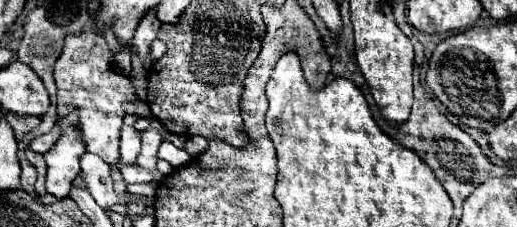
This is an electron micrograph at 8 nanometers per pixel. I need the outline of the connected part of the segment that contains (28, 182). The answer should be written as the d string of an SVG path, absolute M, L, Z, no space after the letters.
M22 158L22 160L20 160L20 164L22 164L22 176L20 176L20 180L22 180L22 190L34 196L34 182L36 182L36 168L32 168L32 164L30 164L30 162L26 160L26 158Z

